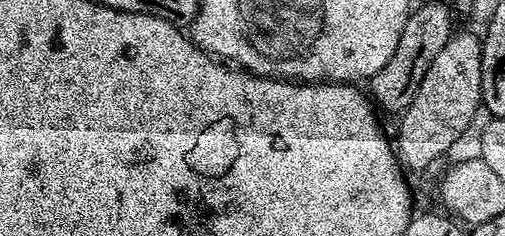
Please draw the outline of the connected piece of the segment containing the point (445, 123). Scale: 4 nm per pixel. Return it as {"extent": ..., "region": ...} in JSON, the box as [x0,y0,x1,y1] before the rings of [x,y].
{"extent":[395,32,482,172],"region":[[[461,32],[450,35],[447,46],[435,54],[435,62],[431,62],[431,70],[423,78],[419,90],[409,107],[404,109],[401,125],[395,136],[395,151],[398,161],[406,169],[414,168],[421,172],[429,168],[440,156],[448,153],[455,138],[470,125],[481,102],[481,61],[482,37],[473,32]]]}

